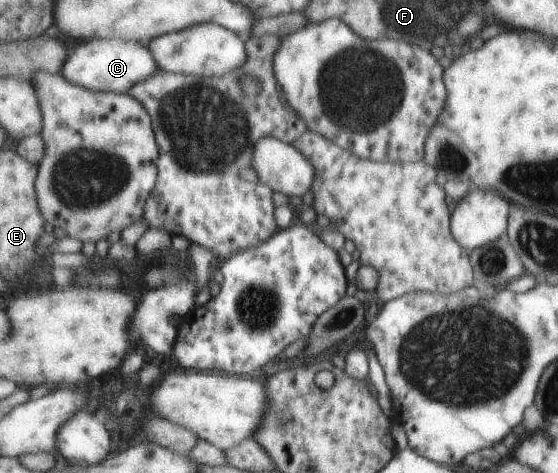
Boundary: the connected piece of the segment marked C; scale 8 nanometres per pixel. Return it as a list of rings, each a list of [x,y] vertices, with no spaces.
[[[92,39],[85,41],[67,56],[60,75],[70,82],[91,91],[130,92],[137,82],[147,79],[158,70],[159,64],[152,58],[152,53],[142,40],[127,41],[122,39]]]

